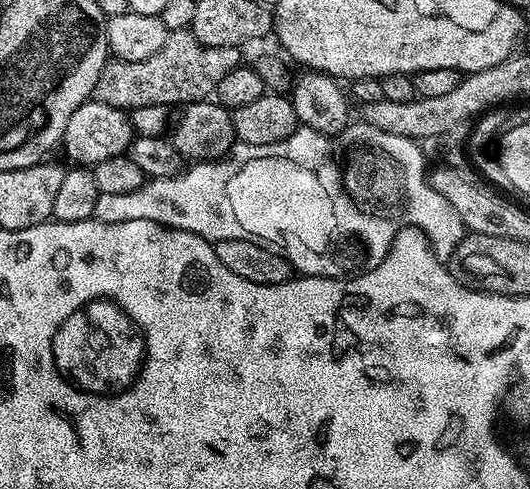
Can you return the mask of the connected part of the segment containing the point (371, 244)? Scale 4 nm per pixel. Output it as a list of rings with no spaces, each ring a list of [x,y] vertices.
[[[362,120],[352,121],[341,133],[333,135],[322,134],[313,128],[300,125],[287,139],[283,139],[280,142],[249,144],[236,141],[232,145],[231,151],[224,158],[209,162],[196,162],[188,165],[173,176],[147,178],[143,186],[137,188],[137,192],[121,192],[119,196],[100,194],[97,200],[94,221],[104,222],[105,224],[121,224],[125,220],[153,220],[157,224],[168,226],[174,230],[193,232],[197,236],[206,238],[212,244],[221,240],[249,240],[261,247],[262,250],[268,250],[275,257],[291,263],[292,271],[303,276],[340,277],[344,270],[342,264],[339,263],[338,254],[346,238],[356,238],[357,241],[363,242],[364,248],[367,249],[368,263],[377,263],[387,255],[395,237],[407,226],[420,230],[429,240],[433,252],[441,260],[447,260],[450,259],[451,253],[454,252],[465,237],[465,227],[461,216],[457,216],[457,211],[453,209],[453,204],[449,204],[449,200],[445,200],[445,196],[441,196],[441,192],[437,192],[431,187],[429,165],[427,166],[426,160],[423,159],[423,150],[419,146],[422,145],[416,139],[399,136],[397,132],[385,132],[381,128],[373,128],[373,124]]]

